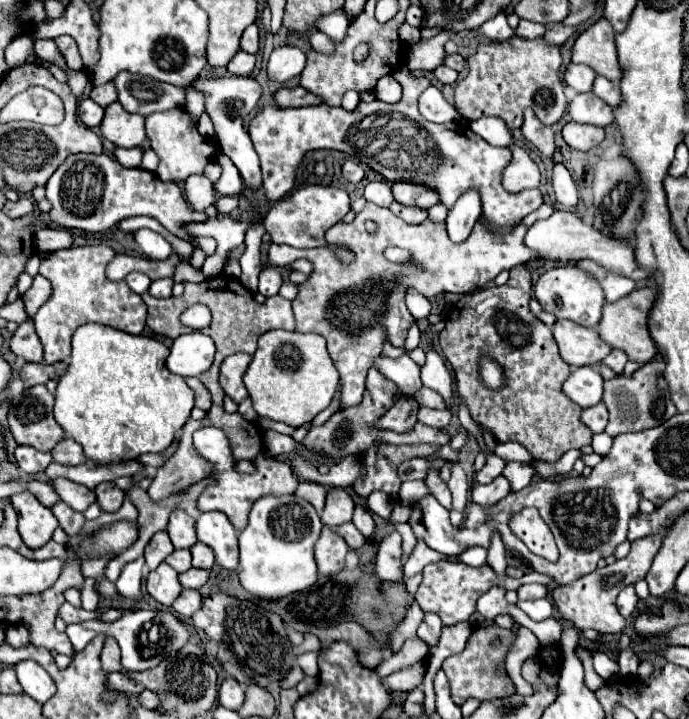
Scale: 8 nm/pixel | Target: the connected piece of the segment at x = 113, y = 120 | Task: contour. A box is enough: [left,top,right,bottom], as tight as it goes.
[99,102,145,148]

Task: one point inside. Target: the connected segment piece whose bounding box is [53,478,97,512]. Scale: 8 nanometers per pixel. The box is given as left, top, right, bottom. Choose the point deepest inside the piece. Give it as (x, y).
(74, 495)

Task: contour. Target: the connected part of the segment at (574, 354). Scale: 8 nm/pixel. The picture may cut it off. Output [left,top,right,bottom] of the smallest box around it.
[553,320,613,368]

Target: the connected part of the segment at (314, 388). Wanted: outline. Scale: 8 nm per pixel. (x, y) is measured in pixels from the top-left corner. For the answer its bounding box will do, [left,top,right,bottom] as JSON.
[243,330,339,428]

